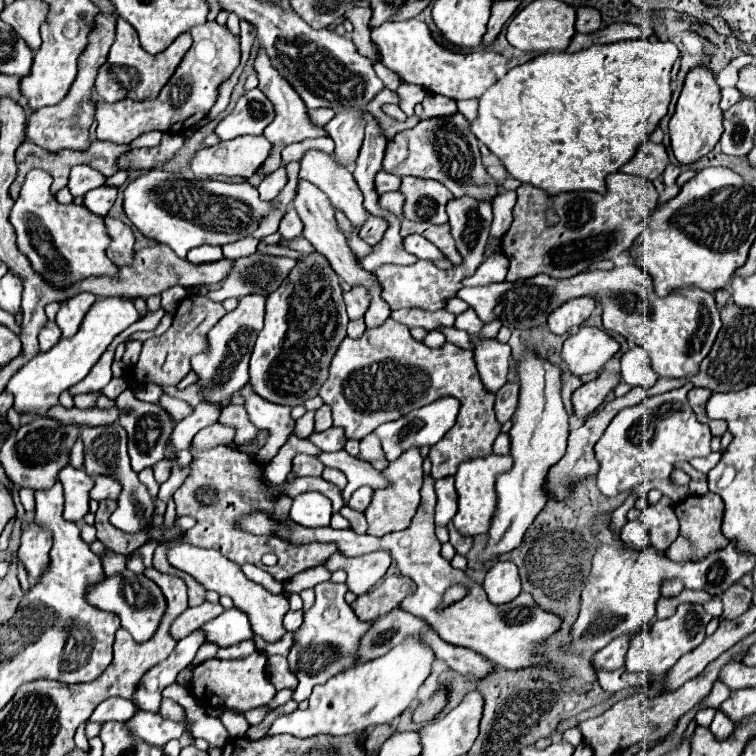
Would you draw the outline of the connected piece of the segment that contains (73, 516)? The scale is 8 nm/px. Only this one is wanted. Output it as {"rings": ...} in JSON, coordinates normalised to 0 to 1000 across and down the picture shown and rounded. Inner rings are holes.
{"rings":[[[89,616],[78,624],[78,638],[83,640],[86,653],[83,685],[104,690],[118,677],[118,651],[123,646],[123,632],[110,622]]]}

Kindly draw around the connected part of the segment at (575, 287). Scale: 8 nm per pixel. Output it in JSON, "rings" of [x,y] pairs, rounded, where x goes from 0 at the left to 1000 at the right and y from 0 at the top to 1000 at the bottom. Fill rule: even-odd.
{"rings":[[[832,349],[811,357],[766,360],[747,370],[734,370],[729,365],[713,362],[700,370],[684,370],[684,373],[668,370],[631,381],[610,381],[604,386],[604,394],[626,405],[631,418],[642,429],[652,423],[663,423],[663,429],[676,437],[681,434],[700,437],[708,431],[721,431],[724,418],[734,407],[766,392],[782,392],[790,399],[795,399],[800,415],[798,418],[800,434],[827,444],[837,455],[851,458],[872,497],[911,500],[919,492],[925,492],[925,481],[938,468],[946,444],[954,434],[954,421],[943,389],[925,384],[922,378],[911,378],[911,381],[890,384],[880,394],[872,394],[864,386],[861,368],[843,349]],[[845,405],[861,407],[861,413],[851,415],[845,413]]]}

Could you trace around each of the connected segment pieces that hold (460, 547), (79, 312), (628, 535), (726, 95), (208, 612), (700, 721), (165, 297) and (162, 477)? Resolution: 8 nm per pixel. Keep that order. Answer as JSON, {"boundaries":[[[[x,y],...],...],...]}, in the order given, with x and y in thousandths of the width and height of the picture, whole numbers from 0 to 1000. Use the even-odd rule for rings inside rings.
{"boundaries":[[[[594,693],[591,698],[594,698],[594,709],[597,709],[594,717],[599,720],[599,725],[602,725],[607,733],[618,733],[618,730],[623,728],[623,722],[626,722],[626,712],[620,712],[620,709],[610,709],[610,706],[602,701],[599,693]]],[[[115,386],[102,389],[81,402],[81,410],[75,413],[75,431],[81,434],[83,447],[99,444],[99,439],[104,437],[104,429],[110,426],[110,418],[118,413],[120,402],[126,402],[126,392],[115,389]]],[[[840,688],[840,690],[829,690],[824,704],[821,704],[821,714],[829,725],[858,725],[858,698],[851,688]]],[[[956,116],[954,119],[954,146],[962,146],[972,135],[978,135],[978,130],[980,130],[980,122],[975,116]]],[[[269,796],[269,799],[263,799],[263,802],[258,802],[258,804],[250,804],[250,807],[245,807],[245,810],[229,823],[226,839],[229,839],[231,844],[242,844],[242,841],[253,839],[258,831],[263,831],[263,828],[274,825],[276,820],[287,817],[295,807],[298,807],[298,804],[295,804],[292,799],[279,799],[279,796]]],[[[927,937],[919,947],[922,960],[938,962],[948,937]]],[[[242,378],[224,381],[221,386],[216,386],[216,389],[213,389],[213,405],[216,405],[224,415],[229,415],[229,413],[234,410],[237,399],[239,399],[245,392],[247,392],[247,389],[245,389],[245,381],[242,381]]],[[[224,585],[224,590],[221,590],[221,603],[216,606],[216,611],[210,611],[210,614],[205,614],[202,616],[202,624],[205,624],[205,635],[210,638],[210,640],[216,640],[221,632],[224,632],[224,603],[226,603],[226,585]]]]}

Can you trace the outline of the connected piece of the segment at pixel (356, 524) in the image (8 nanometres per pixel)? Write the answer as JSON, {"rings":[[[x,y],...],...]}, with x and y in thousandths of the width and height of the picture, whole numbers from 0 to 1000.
{"rings":[[[455,668],[448,679],[464,690],[464,701],[478,704],[478,706],[485,704],[485,696],[488,693],[485,693],[485,685],[483,685],[483,677],[472,677],[472,675]]]}

